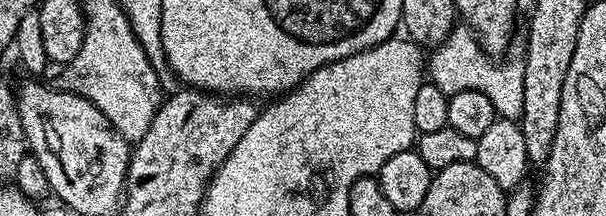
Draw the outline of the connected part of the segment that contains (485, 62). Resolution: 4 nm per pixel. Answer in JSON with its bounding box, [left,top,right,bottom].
[426,24,524,120]

